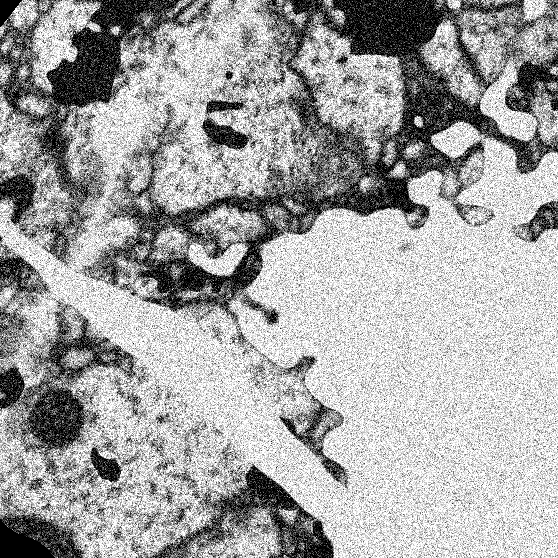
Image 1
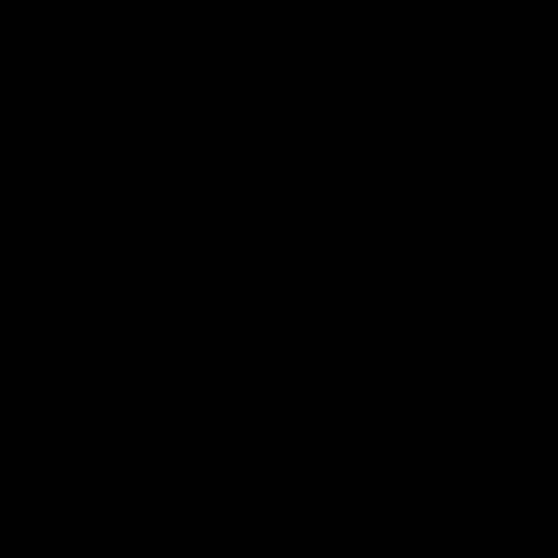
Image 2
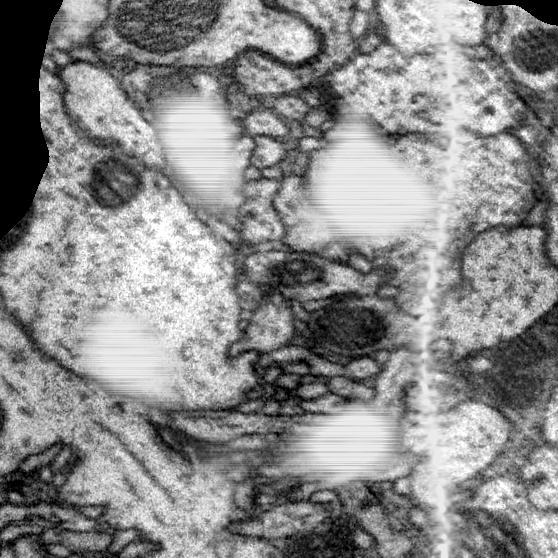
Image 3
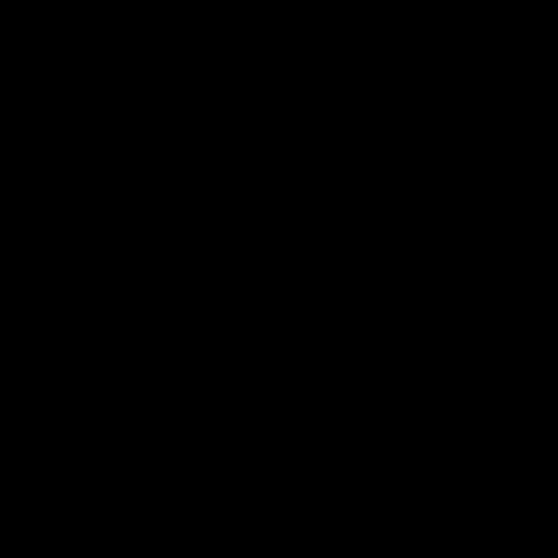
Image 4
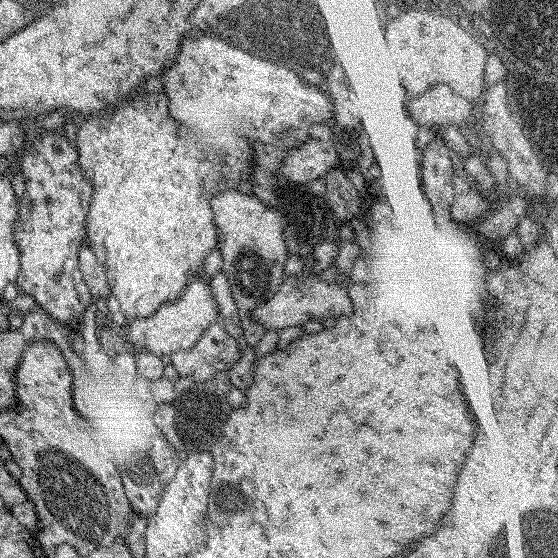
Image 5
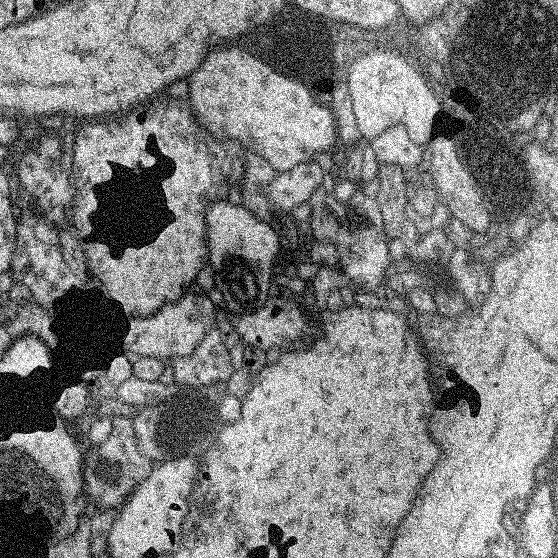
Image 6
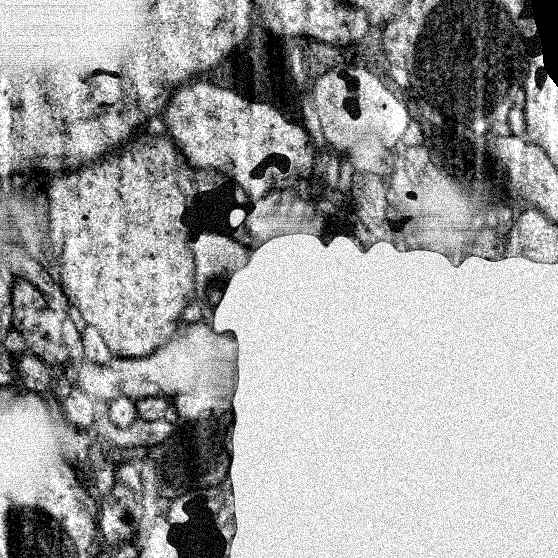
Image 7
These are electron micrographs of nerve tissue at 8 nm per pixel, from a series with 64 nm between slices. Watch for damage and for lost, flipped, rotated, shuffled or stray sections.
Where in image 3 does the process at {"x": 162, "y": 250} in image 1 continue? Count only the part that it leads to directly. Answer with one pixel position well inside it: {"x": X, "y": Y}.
{"x": 259, "y": 221}

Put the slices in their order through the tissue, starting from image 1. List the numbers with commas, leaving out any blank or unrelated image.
1, 3, 5, 6, 7

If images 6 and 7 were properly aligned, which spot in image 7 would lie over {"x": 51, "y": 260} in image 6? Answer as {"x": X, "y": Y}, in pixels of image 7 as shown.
{"x": 39, "y": 312}

